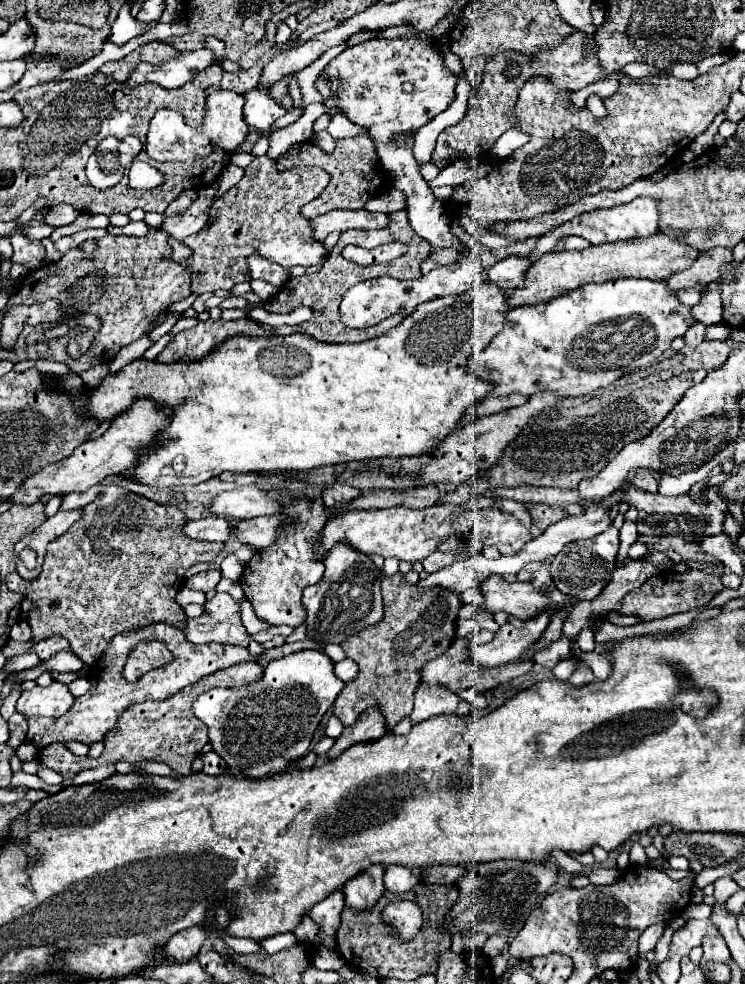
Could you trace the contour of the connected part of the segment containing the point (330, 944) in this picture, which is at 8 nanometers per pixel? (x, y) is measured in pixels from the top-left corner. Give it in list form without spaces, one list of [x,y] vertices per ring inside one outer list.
[[[338,889],[336,893],[330,893],[324,901],[316,903],[310,909],[310,917],[320,925],[322,933],[314,941],[316,945],[334,949],[336,947],[336,929],[340,927],[340,913],[344,909],[344,893]]]

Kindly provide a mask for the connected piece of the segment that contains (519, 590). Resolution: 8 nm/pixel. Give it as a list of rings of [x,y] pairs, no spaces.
[[[492,575],[488,581],[482,583],[484,591],[484,607],[490,613],[506,611],[522,621],[534,617],[542,611],[560,611],[562,607],[552,603],[548,597],[540,595],[530,583],[506,583],[500,575]]]

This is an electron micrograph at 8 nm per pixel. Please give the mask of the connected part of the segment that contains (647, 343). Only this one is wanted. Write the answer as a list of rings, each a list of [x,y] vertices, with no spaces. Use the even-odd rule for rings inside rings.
[[[616,279],[598,285],[588,283],[550,301],[510,309],[510,313],[506,313],[504,329],[478,355],[478,359],[472,357],[468,361],[468,373],[478,377],[478,381],[492,383],[494,397],[504,397],[510,393],[522,393],[524,397],[530,397],[538,391],[552,391],[558,397],[582,397],[614,383],[630,371],[648,367],[670,349],[670,343],[676,337],[682,337],[694,323],[696,321],[690,315],[690,307],[682,305],[662,281]]]

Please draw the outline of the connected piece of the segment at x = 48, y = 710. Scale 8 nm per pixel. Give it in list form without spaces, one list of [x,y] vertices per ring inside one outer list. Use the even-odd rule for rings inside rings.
[[[54,681],[48,687],[34,687],[24,691],[16,703],[16,711],[26,717],[60,717],[72,707],[74,697],[64,683]]]

